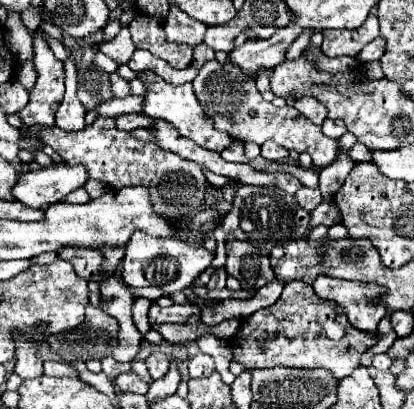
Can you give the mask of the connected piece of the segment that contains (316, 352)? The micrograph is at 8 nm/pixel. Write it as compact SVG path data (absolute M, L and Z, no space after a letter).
M294 280L282 290L276 304L254 312L240 322L240 336L230 340L234 348L234 360L244 364L248 370L272 368L276 364L296 368L326 368L336 374L338 380L352 374L358 368L362 352L372 348L378 340L376 332L360 332L348 324L344 314L330 310L328 302L320 300L312 286Z

